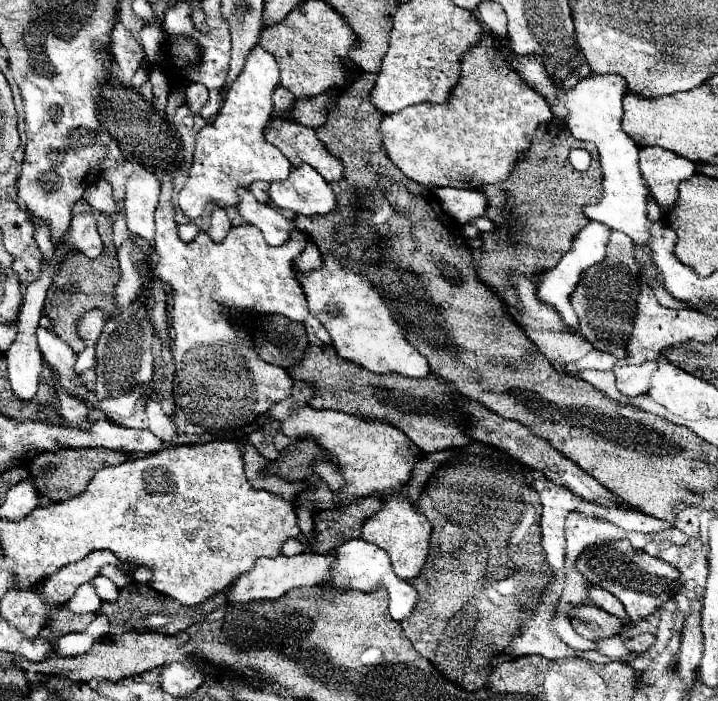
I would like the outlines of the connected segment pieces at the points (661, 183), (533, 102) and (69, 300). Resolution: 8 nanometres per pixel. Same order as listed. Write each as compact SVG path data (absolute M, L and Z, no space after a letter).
M660 146L640 148L640 170L652 192L658 192L662 212L668 212L678 196L678 184L696 174L696 164Z
M474 46L462 56L462 70L452 94L444 104L422 102L408 106L396 114L384 114L380 122L380 134L388 158L414 182L420 182L428 188L468 188L476 190L482 184L496 184L504 180L514 168L518 156L528 150L530 140L536 132L536 126L552 118L550 106L544 98L528 88L500 58L482 46Z
M108 222L98 226L102 242L104 242L104 252L98 258L88 258L84 254L74 254L68 256L64 260L64 264L60 266L54 284L48 290L46 296L46 304L44 304L44 312L46 316L50 316L54 320L52 328L62 340L66 340L74 352L82 352L84 350L84 342L76 336L76 320L80 314L84 314L90 308L102 308L102 310L110 310L112 308L112 294L114 294L114 284L120 276L120 268L118 268L118 260L116 260L116 248L112 242L112 226Z

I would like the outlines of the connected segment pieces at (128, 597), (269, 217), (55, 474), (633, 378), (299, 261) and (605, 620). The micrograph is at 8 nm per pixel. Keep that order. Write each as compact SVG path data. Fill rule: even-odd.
M134 582L134 584L120 590L120 596L116 602L104 602L102 614L108 616L112 634L124 634L126 630L140 630L140 632L152 630L152 632L162 632L162 634L176 634L176 632L182 632L188 626L204 620L212 610L226 604L228 602L228 590L230 588L216 592L214 596L210 596L208 600L204 600L196 606L184 606L178 600L172 600L170 596L164 596L164 594L148 588L148 584Z
M248 188L236 190L236 196L238 196L238 202L236 202L238 214L248 224L254 224L264 234L264 238L270 246L282 244L288 238L290 230L296 228L292 220L286 220L274 208L258 202Z
M66 448L66 450L58 450L58 452L42 452L38 454L32 464L30 464L30 472L34 474L36 486L40 490L40 494L52 498L54 502L64 502L68 498L80 496L88 484L90 478L96 474L96 470L100 470L102 466L112 466L112 464L120 464L124 460L130 460L128 452L120 452L120 450L104 450L104 448ZM44 466L54 466L54 470L50 470L48 474L40 476L38 470Z
M652 362L638 364L638 366L616 366L614 374L616 374L618 390L626 396L638 396L638 394L646 392L650 374L654 372L654 368L656 366Z
M312 242L306 244L306 248L302 250L302 254L300 254L292 264L294 264L294 268L296 268L298 272L302 272L302 274L308 274L308 272L320 268L320 266L322 266L322 256L320 256L318 246L312 244Z
M594 604L574 606L570 610L570 622L572 622L572 628L588 640L616 636L624 626L620 618L596 608Z

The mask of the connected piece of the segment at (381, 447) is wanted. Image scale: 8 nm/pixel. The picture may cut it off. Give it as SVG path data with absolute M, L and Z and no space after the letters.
M292 396L276 402L276 406L270 408L264 416L278 420L282 424L280 430L286 436L312 436L318 446L332 456L330 462L346 478L346 484L338 494L334 494L330 486L318 478L314 484L310 484L312 488L308 486L296 496L300 530L304 534L312 534L312 514L318 510L340 508L342 504L350 504L352 500L362 498L364 494L380 494L382 508L364 522L362 538L388 552L394 572L400 578L410 580L418 576L426 564L432 526L424 514L416 512L408 498L408 480L416 462L422 460L420 450L412 444L412 440L408 440L408 436L404 436L404 432L400 432L396 426L382 420L364 420L336 410L314 410L310 406L298 408Z

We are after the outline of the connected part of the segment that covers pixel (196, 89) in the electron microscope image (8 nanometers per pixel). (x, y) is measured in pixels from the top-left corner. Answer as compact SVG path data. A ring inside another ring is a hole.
M204 84L186 86L186 106L192 110L192 114L200 114L206 102L208 102L208 88Z

